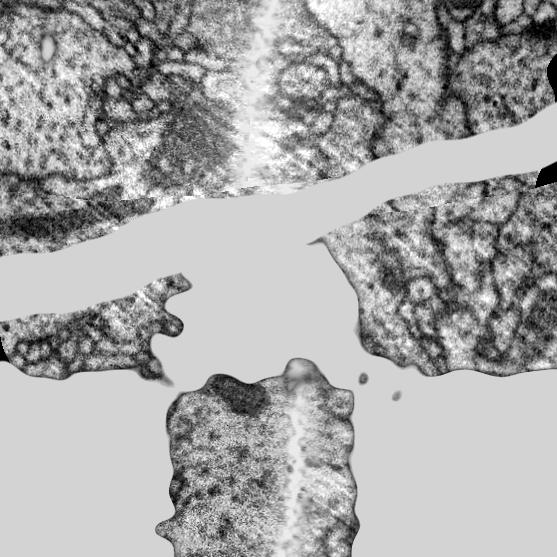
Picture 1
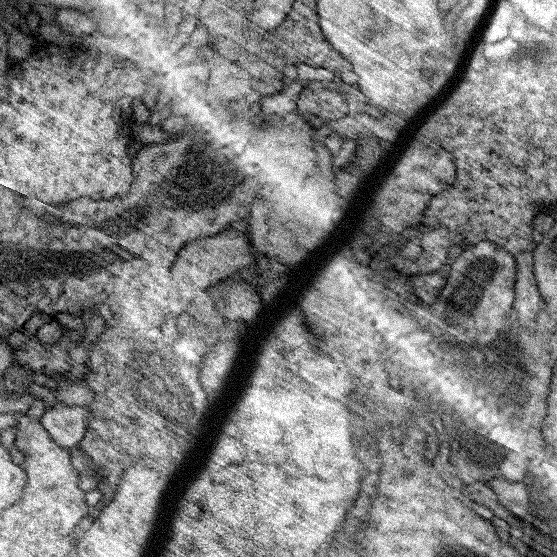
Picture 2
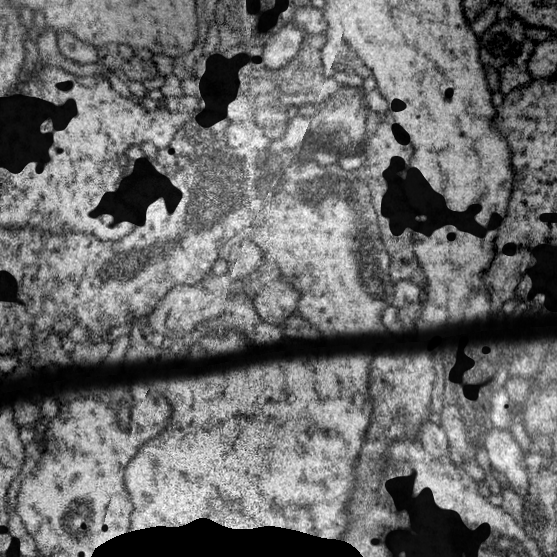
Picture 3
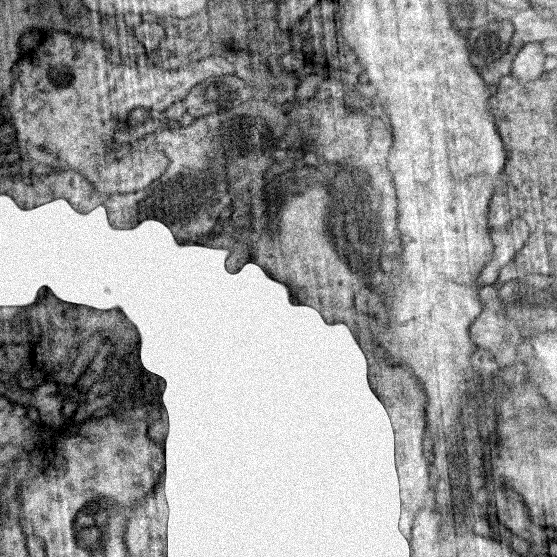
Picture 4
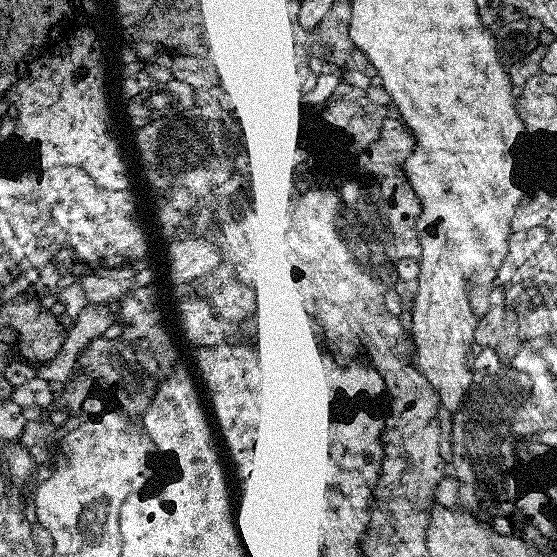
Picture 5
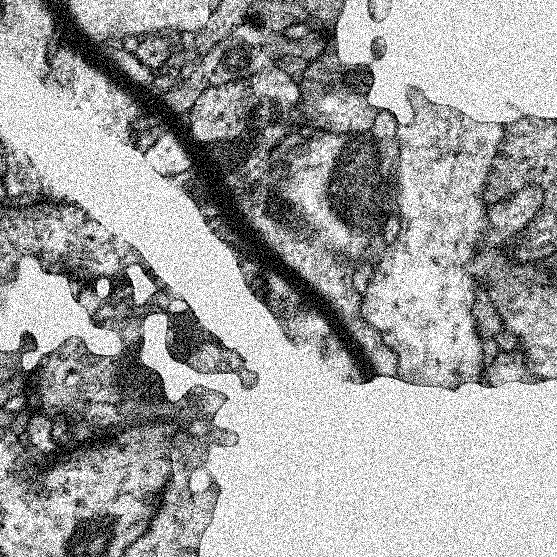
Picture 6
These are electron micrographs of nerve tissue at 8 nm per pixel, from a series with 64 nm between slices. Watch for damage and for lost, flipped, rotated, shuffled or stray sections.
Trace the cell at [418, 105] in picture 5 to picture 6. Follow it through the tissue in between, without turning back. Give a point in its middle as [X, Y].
[447, 132]

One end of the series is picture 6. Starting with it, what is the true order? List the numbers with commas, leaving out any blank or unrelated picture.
6, 4, 5, 3, 1, 2

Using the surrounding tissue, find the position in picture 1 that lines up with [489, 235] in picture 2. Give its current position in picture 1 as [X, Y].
[551, 264]

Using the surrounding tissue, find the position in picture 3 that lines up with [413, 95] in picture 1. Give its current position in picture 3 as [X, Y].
[448, 138]

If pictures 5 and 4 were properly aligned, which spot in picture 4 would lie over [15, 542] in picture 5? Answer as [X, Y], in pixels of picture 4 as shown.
[8, 545]

